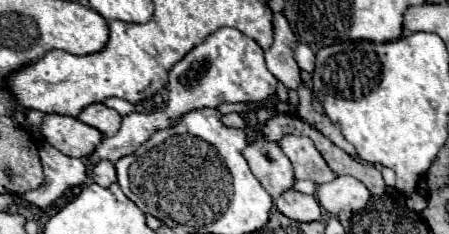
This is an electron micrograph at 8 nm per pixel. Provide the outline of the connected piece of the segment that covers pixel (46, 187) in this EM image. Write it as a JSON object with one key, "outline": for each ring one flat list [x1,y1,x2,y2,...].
{"outline":[[42,144,40,160,44,166,44,176,46,176,44,184,38,190,20,194,22,200,26,200,38,208,50,206,56,198,60,198,64,194,64,190,78,186,86,180,84,162,62,154,60,150,56,150,50,144]]}

